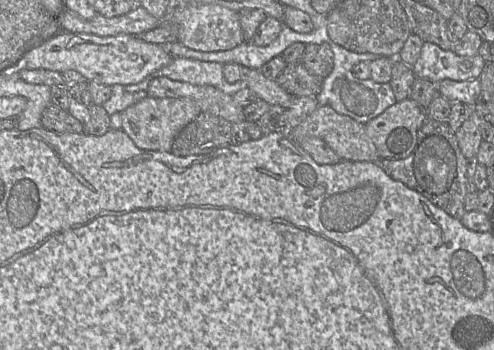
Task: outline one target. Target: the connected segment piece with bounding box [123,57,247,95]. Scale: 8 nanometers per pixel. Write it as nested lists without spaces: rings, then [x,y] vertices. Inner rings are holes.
[[[173,57],[167,66],[151,73],[141,82],[123,86],[131,93],[147,91],[151,81],[162,76],[194,85],[214,86],[228,95],[233,95],[247,87],[244,81],[229,83],[224,77],[222,63],[184,57]]]

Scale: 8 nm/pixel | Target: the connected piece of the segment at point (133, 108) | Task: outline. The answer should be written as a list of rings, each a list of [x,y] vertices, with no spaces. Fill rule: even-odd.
[[[144,97],[121,112],[121,129],[143,150],[170,151],[177,134],[201,113],[189,98]]]

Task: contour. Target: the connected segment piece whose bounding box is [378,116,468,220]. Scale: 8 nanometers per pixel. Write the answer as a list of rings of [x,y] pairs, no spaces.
[[[425,116],[412,153],[399,160],[379,159],[378,163],[392,179],[402,182],[452,217],[461,220],[466,212],[464,205],[468,191],[467,161],[458,147],[455,132],[448,123]]]

